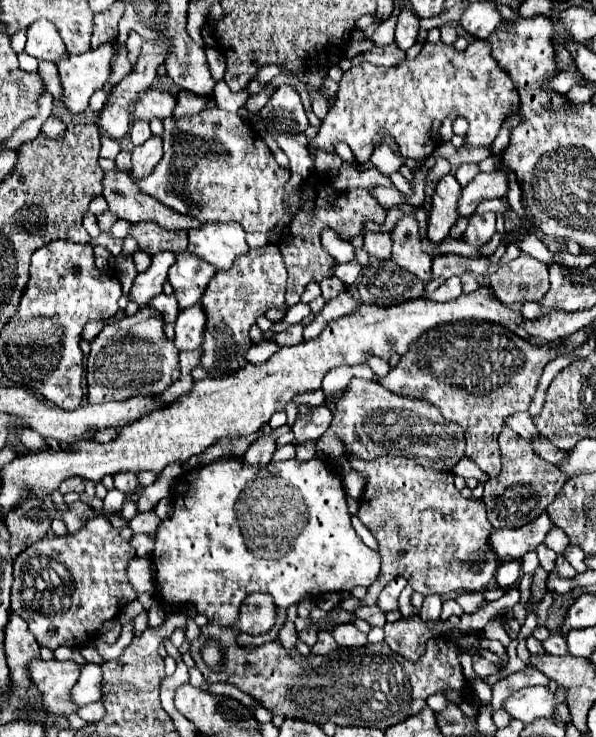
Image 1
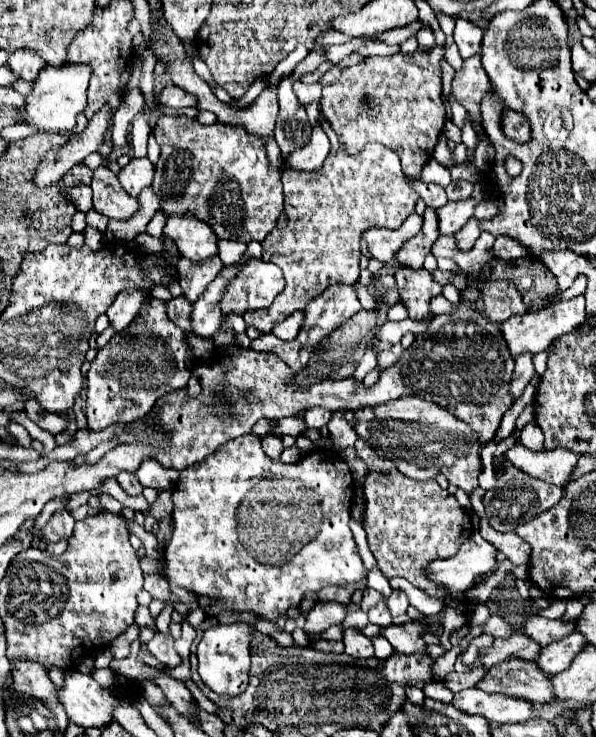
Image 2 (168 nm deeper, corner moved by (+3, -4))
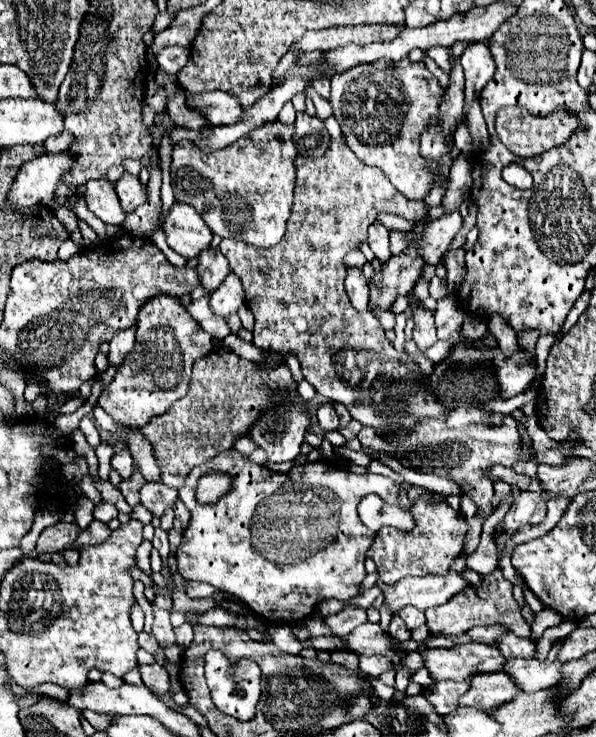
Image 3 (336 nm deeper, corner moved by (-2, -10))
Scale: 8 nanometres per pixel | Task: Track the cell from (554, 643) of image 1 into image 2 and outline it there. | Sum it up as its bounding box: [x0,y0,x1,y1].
[478,630,540,668]

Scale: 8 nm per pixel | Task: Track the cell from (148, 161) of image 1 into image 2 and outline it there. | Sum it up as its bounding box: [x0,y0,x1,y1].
[118,158,154,198]

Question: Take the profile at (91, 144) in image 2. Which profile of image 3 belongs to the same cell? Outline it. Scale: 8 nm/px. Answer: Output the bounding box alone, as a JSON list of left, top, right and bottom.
[9,152,73,206]

